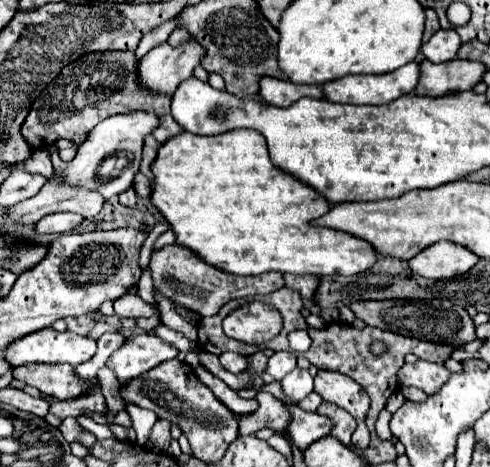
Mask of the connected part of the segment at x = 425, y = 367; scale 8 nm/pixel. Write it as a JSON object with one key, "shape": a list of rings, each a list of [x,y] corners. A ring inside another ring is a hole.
{"shape":[[[418,360],[416,364],[404,364],[398,370],[400,386],[416,386],[428,394],[434,394],[450,378],[450,372],[442,364]]]}

